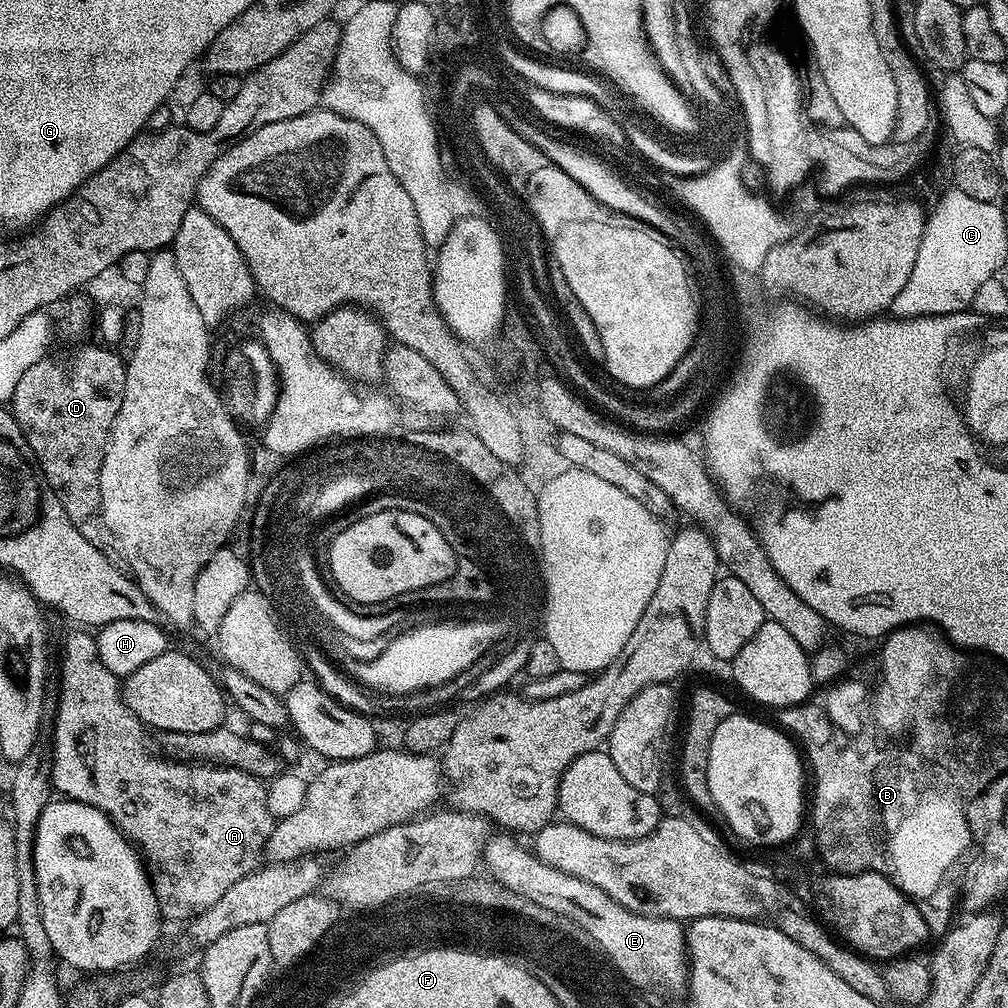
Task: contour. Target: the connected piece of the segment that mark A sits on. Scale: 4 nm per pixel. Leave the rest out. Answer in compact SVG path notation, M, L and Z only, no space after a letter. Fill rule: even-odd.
M72 630L64 640L64 649L60 652L60 697L56 700L56 721L52 724L52 752L50 763L52 765L52 787L63 799L77 800L86 806L94 806L102 810L112 820L112 824L121 834L138 849L141 857L151 869L150 879L156 901L160 907L161 917L165 921L181 920L187 922L202 914L202 910L210 910L238 878L253 871L261 863L262 853L265 851L268 839L274 827L274 817L267 808L267 787L265 781L250 773L244 773L240 768L225 766L222 763L211 762L185 762L179 758L169 758L167 755L155 756L148 749L149 729L126 706L122 695L121 681L98 658L95 635L84 630Z

